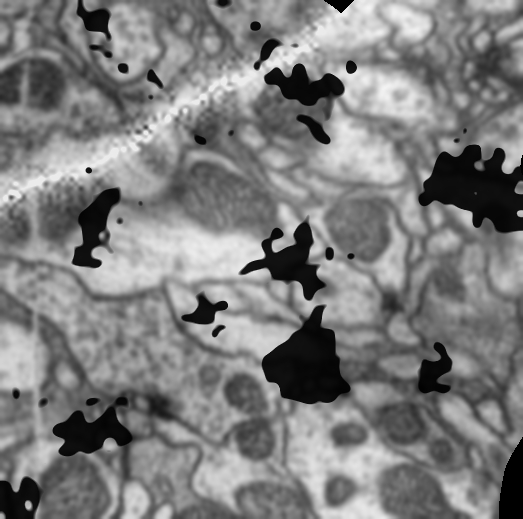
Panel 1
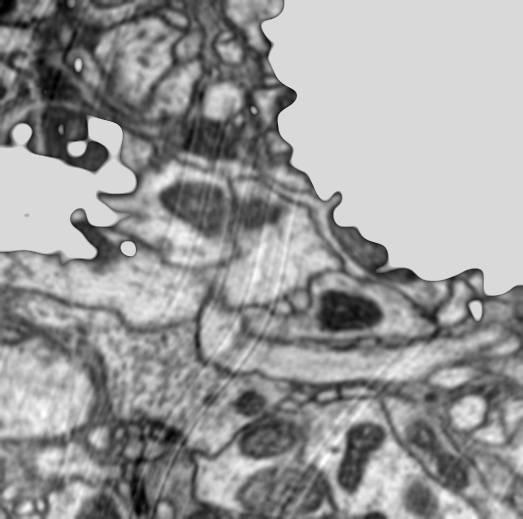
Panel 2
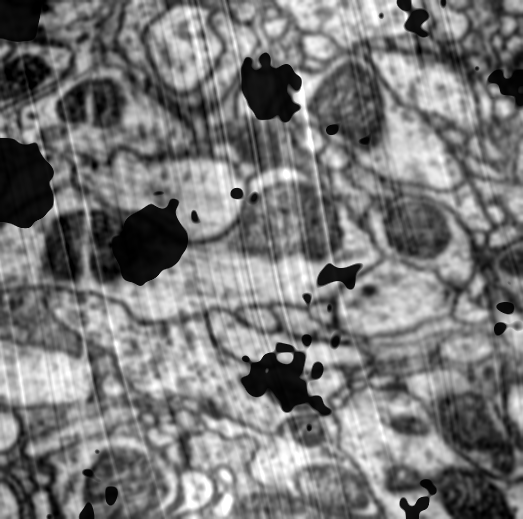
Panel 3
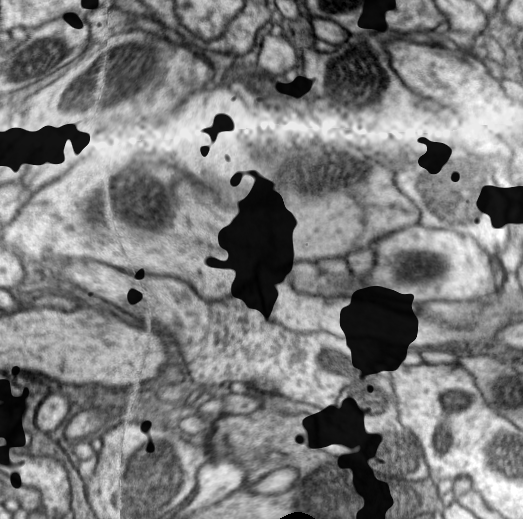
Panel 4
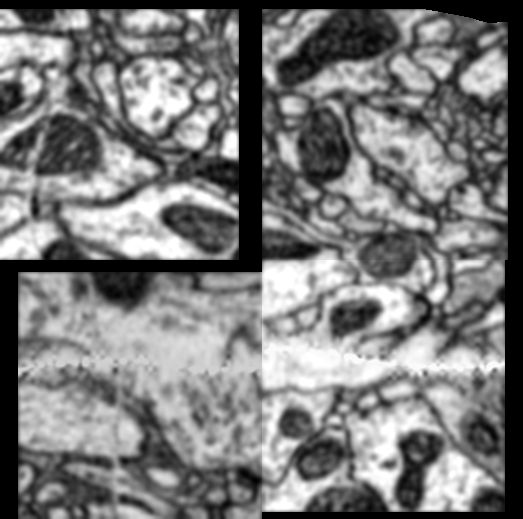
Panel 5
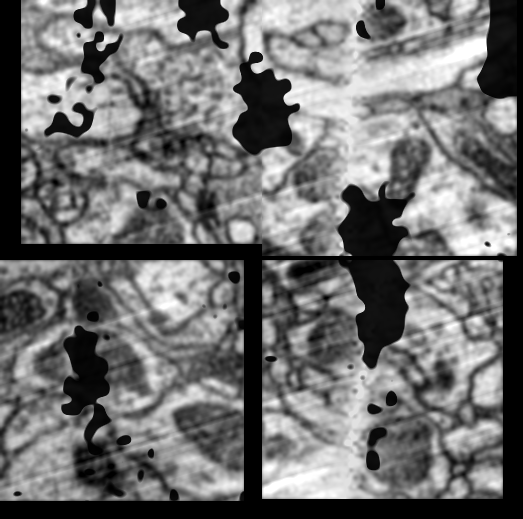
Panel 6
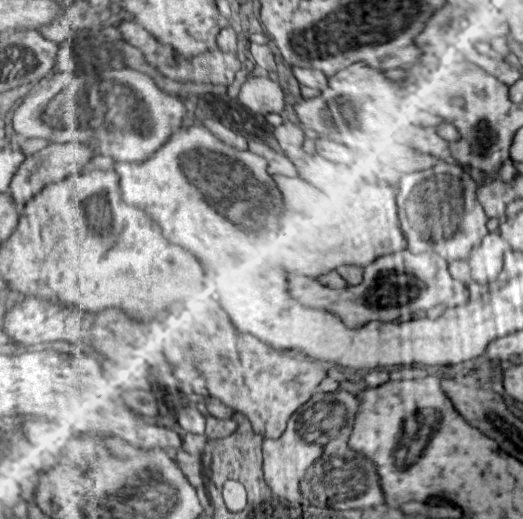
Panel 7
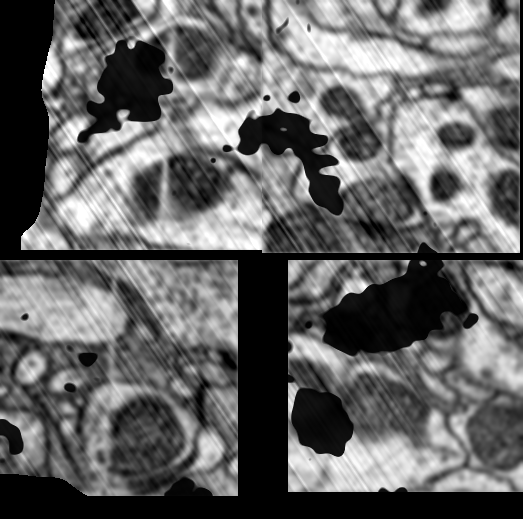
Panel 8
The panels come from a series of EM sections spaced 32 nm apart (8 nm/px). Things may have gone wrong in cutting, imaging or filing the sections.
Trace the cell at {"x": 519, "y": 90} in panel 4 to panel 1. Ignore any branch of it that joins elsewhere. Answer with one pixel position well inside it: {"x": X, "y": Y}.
{"x": 463, "y": 100}

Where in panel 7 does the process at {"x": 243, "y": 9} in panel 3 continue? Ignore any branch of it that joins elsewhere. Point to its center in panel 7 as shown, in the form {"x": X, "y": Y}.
{"x": 229, "y": 40}

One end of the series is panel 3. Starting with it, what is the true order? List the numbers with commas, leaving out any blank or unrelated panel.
3, 1, 8, 4, 5, 2, 6, 7

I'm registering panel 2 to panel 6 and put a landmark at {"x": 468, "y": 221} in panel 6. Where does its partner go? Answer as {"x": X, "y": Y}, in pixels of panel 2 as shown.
{"x": 412, "y": 506}

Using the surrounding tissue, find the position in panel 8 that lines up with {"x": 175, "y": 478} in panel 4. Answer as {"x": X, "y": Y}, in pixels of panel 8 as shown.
{"x": 175, "y": 440}

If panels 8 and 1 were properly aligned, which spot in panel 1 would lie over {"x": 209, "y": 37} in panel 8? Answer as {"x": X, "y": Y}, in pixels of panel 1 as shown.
{"x": 62, "y": 70}

